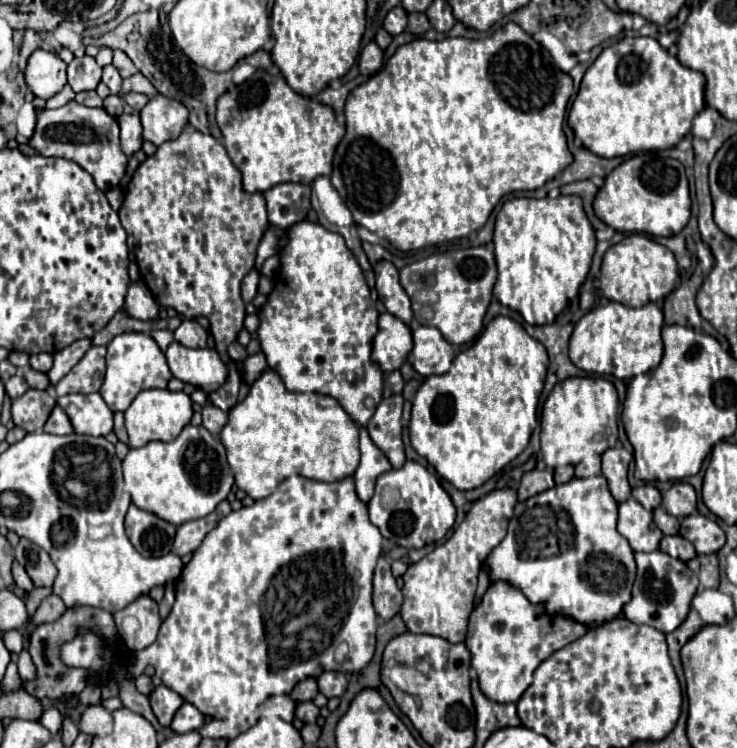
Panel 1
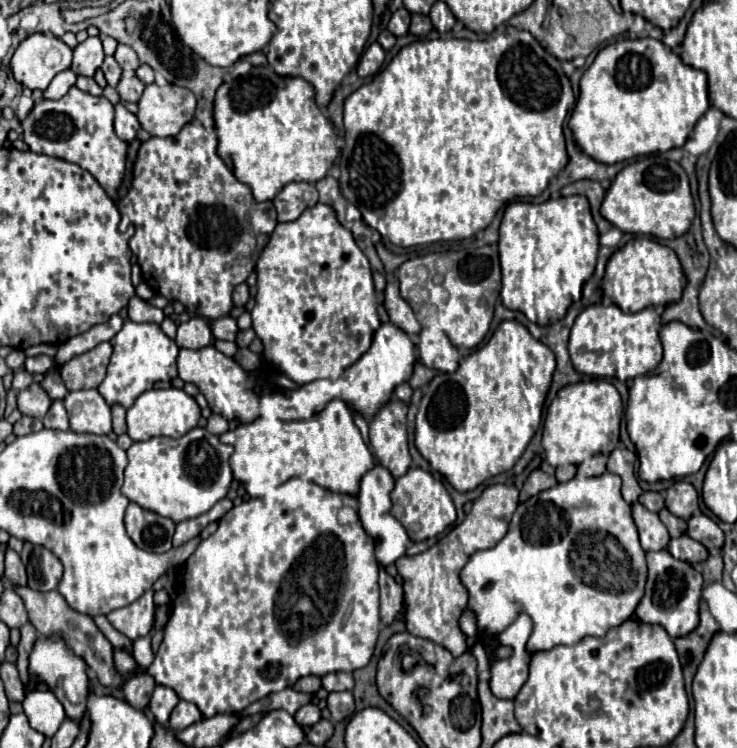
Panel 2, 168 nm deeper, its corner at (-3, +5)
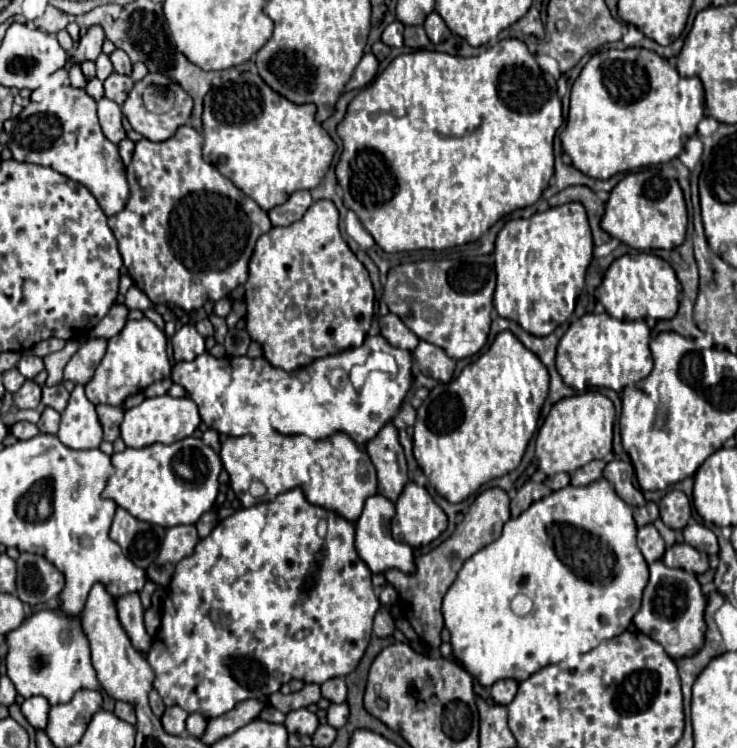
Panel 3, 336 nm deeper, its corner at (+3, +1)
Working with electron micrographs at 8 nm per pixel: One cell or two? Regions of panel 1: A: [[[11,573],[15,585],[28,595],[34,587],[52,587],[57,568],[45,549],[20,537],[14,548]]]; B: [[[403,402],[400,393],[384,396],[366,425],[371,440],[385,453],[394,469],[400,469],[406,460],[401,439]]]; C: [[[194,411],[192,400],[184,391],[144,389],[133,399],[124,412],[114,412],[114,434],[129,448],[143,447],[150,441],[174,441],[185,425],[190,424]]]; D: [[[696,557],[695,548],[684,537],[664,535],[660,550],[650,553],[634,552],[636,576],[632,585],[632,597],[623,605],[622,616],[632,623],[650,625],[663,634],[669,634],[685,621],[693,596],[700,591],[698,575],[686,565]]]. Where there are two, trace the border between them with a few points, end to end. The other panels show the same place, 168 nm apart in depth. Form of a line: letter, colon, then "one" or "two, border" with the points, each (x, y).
A: two, border (14, 560), (24, 569), (35, 586)
B: one
C: two, border (124, 412), (123, 424), (127, 433), (128, 444)
D: two, border (659, 550), (663, 550), (685, 562)

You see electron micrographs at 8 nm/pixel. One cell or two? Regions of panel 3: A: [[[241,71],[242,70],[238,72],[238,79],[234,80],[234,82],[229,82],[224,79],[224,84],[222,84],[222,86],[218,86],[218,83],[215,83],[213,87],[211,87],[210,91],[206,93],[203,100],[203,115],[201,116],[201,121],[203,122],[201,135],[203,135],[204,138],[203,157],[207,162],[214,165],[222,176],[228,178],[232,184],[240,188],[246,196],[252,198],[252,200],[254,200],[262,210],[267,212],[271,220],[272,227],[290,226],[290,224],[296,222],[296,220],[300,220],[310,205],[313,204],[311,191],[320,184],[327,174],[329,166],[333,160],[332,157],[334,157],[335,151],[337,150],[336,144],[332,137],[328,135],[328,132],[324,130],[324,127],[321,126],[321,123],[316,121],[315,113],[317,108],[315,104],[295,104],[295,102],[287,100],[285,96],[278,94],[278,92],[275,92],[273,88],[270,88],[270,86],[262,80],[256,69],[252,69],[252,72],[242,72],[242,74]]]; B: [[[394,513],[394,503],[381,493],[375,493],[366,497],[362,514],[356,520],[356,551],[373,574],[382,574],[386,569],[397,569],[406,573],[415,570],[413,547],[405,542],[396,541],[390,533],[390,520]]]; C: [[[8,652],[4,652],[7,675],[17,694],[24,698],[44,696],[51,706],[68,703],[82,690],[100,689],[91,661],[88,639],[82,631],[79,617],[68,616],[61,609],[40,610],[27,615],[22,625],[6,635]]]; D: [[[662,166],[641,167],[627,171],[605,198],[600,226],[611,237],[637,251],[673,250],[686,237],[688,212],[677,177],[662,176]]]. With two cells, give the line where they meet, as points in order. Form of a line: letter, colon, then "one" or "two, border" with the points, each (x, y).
A: two, border (310, 191), (308, 189), (294, 191), (282, 203), (275, 205), (267, 213)
B: one
C: one
D: one

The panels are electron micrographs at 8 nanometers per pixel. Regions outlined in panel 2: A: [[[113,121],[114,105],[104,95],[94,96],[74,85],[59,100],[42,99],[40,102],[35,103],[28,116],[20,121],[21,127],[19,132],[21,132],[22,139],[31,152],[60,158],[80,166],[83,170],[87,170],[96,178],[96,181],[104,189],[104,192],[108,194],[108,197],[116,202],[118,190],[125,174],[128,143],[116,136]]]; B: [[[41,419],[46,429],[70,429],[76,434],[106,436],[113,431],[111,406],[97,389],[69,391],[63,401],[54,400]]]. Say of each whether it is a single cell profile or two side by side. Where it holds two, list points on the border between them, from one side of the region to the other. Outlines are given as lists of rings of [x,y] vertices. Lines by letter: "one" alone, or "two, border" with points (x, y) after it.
A: one
B: two, border (63, 401), (67, 415), (69, 428)

